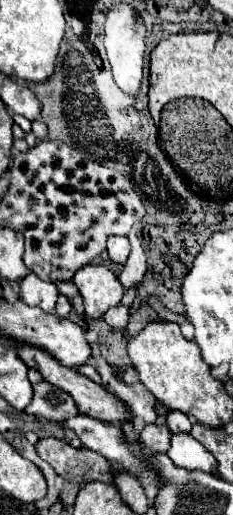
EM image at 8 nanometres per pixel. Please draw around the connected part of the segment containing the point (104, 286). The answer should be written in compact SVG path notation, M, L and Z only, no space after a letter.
M84 265L76 271L74 283L84 299L84 313L90 319L102 319L124 295L124 287L106 265Z

